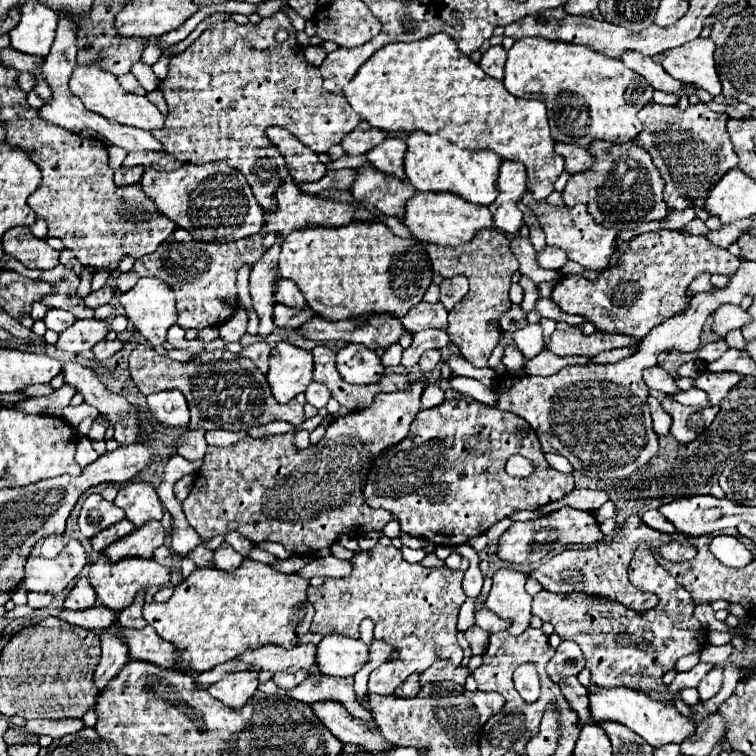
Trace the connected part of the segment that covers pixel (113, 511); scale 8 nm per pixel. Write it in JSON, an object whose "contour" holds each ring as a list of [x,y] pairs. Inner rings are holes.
{"contour":[[[91,494],[85,500],[79,516],[79,530],[85,538],[93,538],[97,532],[109,528],[111,524],[117,524],[123,518],[125,518],[125,512],[121,512],[121,508],[107,502],[99,494]]]}

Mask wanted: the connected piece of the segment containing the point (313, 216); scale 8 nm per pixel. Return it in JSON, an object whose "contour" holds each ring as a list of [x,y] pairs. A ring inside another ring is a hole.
{"contour":[[[285,178],[281,182],[281,186],[275,192],[275,198],[277,198],[277,208],[273,212],[265,212],[265,228],[261,230],[263,234],[281,232],[287,236],[293,230],[301,230],[309,226],[345,226],[351,222],[353,212],[355,212],[351,204],[341,204],[335,200],[323,200],[317,196],[303,194],[291,178]]]}

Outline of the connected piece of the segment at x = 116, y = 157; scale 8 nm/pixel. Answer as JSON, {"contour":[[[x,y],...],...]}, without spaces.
{"contour":[[[109,146],[107,150],[109,150],[109,168],[115,172],[115,168],[121,166],[121,162],[125,160],[127,152],[123,148],[117,148],[117,146]]]}

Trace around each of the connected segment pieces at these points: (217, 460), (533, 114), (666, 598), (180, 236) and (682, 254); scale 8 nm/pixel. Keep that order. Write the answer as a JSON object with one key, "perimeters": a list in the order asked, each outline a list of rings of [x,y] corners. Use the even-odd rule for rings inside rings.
{"perimeters":[[[[425,378],[413,380],[409,388],[405,388],[405,392],[377,394],[373,406],[337,418],[333,424],[329,424],[323,440],[317,446],[309,446],[307,450],[297,450],[293,446],[293,432],[269,436],[263,440],[245,436],[237,444],[225,448],[209,446],[205,462],[195,476],[193,490],[183,500],[187,522],[193,526],[203,542],[235,530],[255,544],[279,542],[297,556],[307,556],[315,550],[329,548],[333,542],[337,542],[341,534],[363,536],[371,530],[383,530],[383,526],[391,520],[391,514],[385,510],[369,508],[361,490],[373,458],[381,450],[401,442],[409,434],[409,426],[421,410],[421,394],[425,390],[425,382]]],[[[433,34],[419,42],[409,44],[389,44],[373,54],[357,72],[357,76],[343,88],[343,96],[351,108],[369,126],[383,132],[413,132],[421,130],[427,134],[439,134],[449,142],[467,150],[493,150],[503,160],[523,162],[527,168],[527,190],[537,202],[545,200],[553,192],[555,180],[563,172],[563,158],[553,152],[553,138],[549,134],[547,112],[541,100],[525,100],[511,96],[503,82],[489,78],[479,64],[465,56],[451,36]]],[[[641,544],[635,550],[635,556],[631,560],[631,582],[637,584],[637,588],[653,592],[659,596],[659,604],[653,610],[647,612],[635,612],[629,610],[627,606],[601,598],[601,596],[589,596],[589,594],[553,594],[547,590],[541,590],[537,596],[533,596],[533,614],[539,616],[543,622],[551,622],[555,626],[555,634],[561,640],[573,640],[579,644],[579,648],[585,654],[587,660],[587,670],[591,672],[591,682],[601,688],[611,688],[611,686],[627,686],[627,688],[639,688],[639,690],[655,690],[661,694],[667,694],[667,686],[663,684],[663,674],[667,670],[675,668],[675,662],[685,656],[699,652],[705,646],[707,630],[695,620],[693,616],[693,600],[689,592],[675,582],[675,578],[657,564],[653,558],[651,550]]],[[[177,228],[157,252],[143,256],[135,262],[133,270],[127,274],[119,274],[115,280],[115,288],[119,292],[127,292],[135,286],[139,278],[155,276],[159,274],[161,280],[165,280],[177,300],[177,312],[179,312],[179,326],[181,328],[207,328],[207,326],[221,326],[225,320],[229,320],[237,310],[237,270],[247,264],[253,266],[261,256],[267,252],[263,246],[263,236],[247,236],[237,242],[227,244],[209,244],[209,242],[197,242],[189,232],[183,228]]],[[[657,230],[657,232],[645,232],[629,242],[615,242],[615,250],[619,252],[619,258],[613,266],[605,268],[595,280],[585,280],[583,276],[563,276],[551,294],[551,300],[567,314],[583,316],[587,318],[597,330],[607,334],[627,334],[637,340],[641,340],[651,328],[657,324],[663,324],[673,314],[683,310],[687,306],[687,286],[693,278],[697,278],[703,272],[711,274],[727,274],[731,276],[741,260],[733,254],[729,254],[725,248],[709,244],[705,236],[687,236],[681,232],[669,232],[669,230]]]]}

